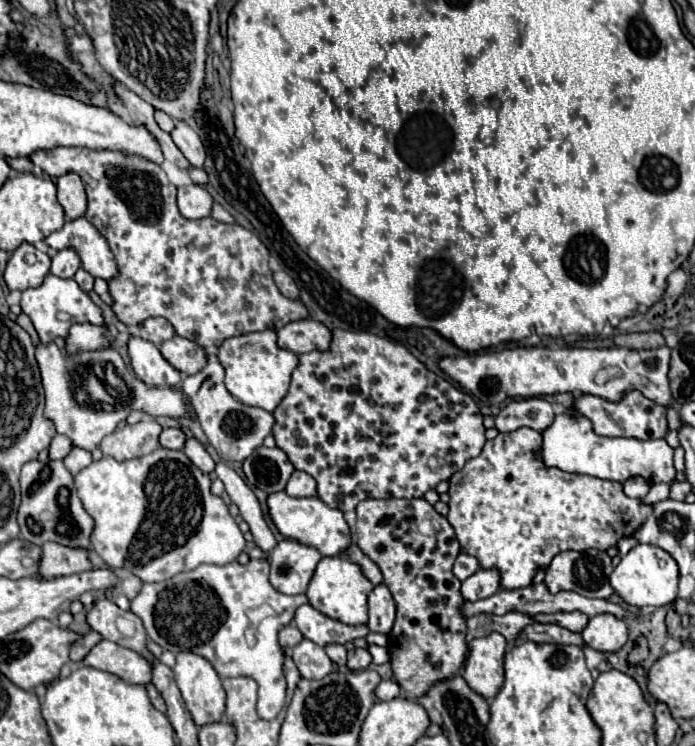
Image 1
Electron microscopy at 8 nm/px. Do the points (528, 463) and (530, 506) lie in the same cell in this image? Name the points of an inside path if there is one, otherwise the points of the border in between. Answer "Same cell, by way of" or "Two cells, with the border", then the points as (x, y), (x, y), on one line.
Same cell, by way of (531, 505)

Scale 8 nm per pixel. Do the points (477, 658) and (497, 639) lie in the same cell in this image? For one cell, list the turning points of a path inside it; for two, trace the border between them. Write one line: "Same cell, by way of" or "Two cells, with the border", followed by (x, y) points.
Same cell, by way of (482, 659), (499, 651)

